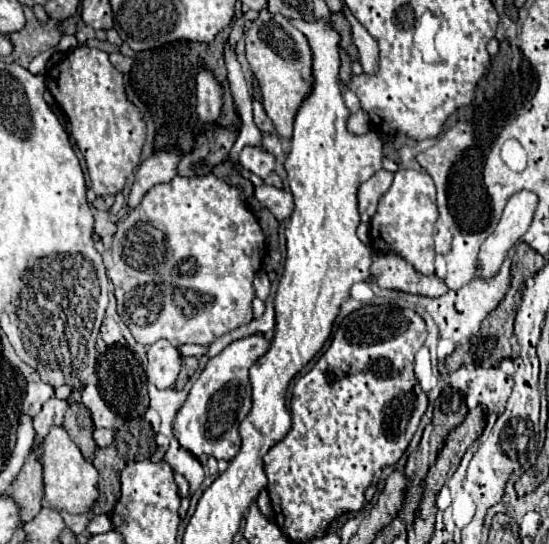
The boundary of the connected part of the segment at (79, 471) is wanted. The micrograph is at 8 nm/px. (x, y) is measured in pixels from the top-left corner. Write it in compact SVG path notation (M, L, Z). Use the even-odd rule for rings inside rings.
M53 427L45 439L43 453L43 483L45 499L57 511L67 511L71 515L81 515L93 507L99 497L97 489L97 469L85 461L79 447L71 441L63 427Z

